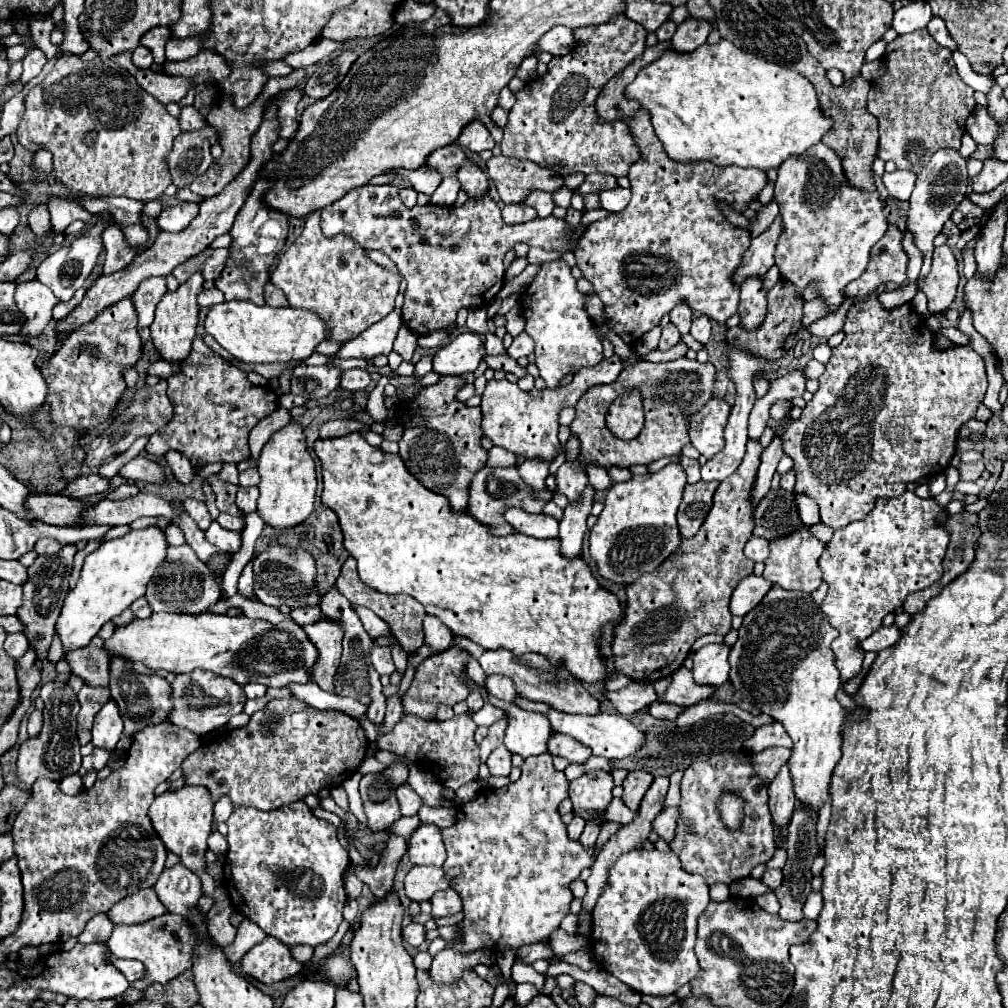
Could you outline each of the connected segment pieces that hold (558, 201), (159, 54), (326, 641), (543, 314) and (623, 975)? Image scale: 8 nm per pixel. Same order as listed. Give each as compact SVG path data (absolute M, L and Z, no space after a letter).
M566 186L552 193L552 197L556 206L563 207L567 209L571 205L571 197L573 195L573 191L568 189Z
M156 26L152 30L148 30L142 40L140 40L140 46L148 48L152 54L154 54L154 62L156 64L164 64L164 46L166 46L166 40L170 36L170 30L166 26Z
M324 616L318 622L304 626L304 630L310 636L310 640L318 646L318 652L320 652L318 666L314 666L314 670L312 670L314 682L322 690L334 692L332 678L338 670L338 662L340 662L340 654L342 654L344 628L338 622Z
M564 260L540 264L532 284L522 292L522 312L526 318L526 334L534 340L536 366L548 388L556 388L566 374L576 374L582 368L592 368L604 360L602 342L584 310L586 296L578 292L576 278Z
M632 850L620 856L610 872L602 896L594 906L594 928L592 928L592 950L596 952L596 962L616 976L620 982L630 986L640 994L668 996L680 986L696 978L700 964L694 954L696 944L696 920L708 906L708 886L702 876L688 874L680 866L680 858L674 852L658 850Z

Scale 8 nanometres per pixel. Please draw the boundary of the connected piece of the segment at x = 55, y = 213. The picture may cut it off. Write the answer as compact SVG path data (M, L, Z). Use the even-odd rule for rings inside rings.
M50 196L48 210L50 210L50 226L52 226L54 232L64 232L64 228L72 220L88 222L90 218L94 218L92 214L82 210L76 202L72 202L68 198L58 198L58 196Z

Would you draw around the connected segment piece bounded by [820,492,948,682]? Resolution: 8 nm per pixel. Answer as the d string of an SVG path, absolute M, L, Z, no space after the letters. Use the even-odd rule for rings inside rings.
M904 492L898 498L882 498L864 518L850 522L834 532L834 538L824 548L820 568L830 590L822 602L822 612L840 632L832 642L840 680L852 680L864 660L858 644L876 632L882 618L902 606L908 594L924 590L938 582L944 574L942 560L948 546L948 534L940 528L946 510L934 498L918 498L914 492Z

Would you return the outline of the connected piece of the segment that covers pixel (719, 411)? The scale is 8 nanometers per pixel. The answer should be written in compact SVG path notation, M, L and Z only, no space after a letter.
M712 396L702 410L686 416L690 444L708 460L724 448L724 428L730 410L732 406L724 398Z

